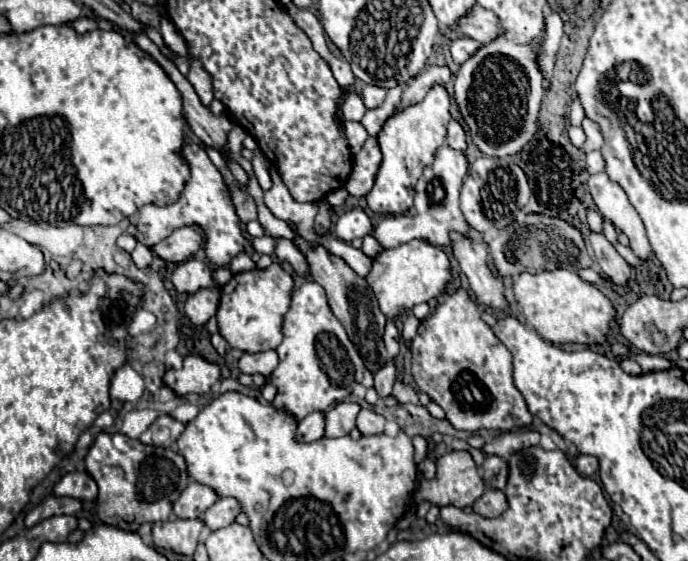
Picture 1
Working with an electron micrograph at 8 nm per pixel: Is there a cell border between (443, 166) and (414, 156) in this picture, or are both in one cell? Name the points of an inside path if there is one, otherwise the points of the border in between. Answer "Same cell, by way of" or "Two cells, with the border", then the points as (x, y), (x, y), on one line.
Two cells, with the border (413, 212), (415, 186), (423, 175), (423, 170), (433, 164), (437, 152), (446, 145)

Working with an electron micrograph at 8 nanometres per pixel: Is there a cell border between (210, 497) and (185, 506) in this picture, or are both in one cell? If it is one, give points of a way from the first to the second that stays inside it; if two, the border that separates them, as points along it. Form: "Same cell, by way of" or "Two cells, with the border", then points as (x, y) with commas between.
Same cell, by way of (197, 502)

